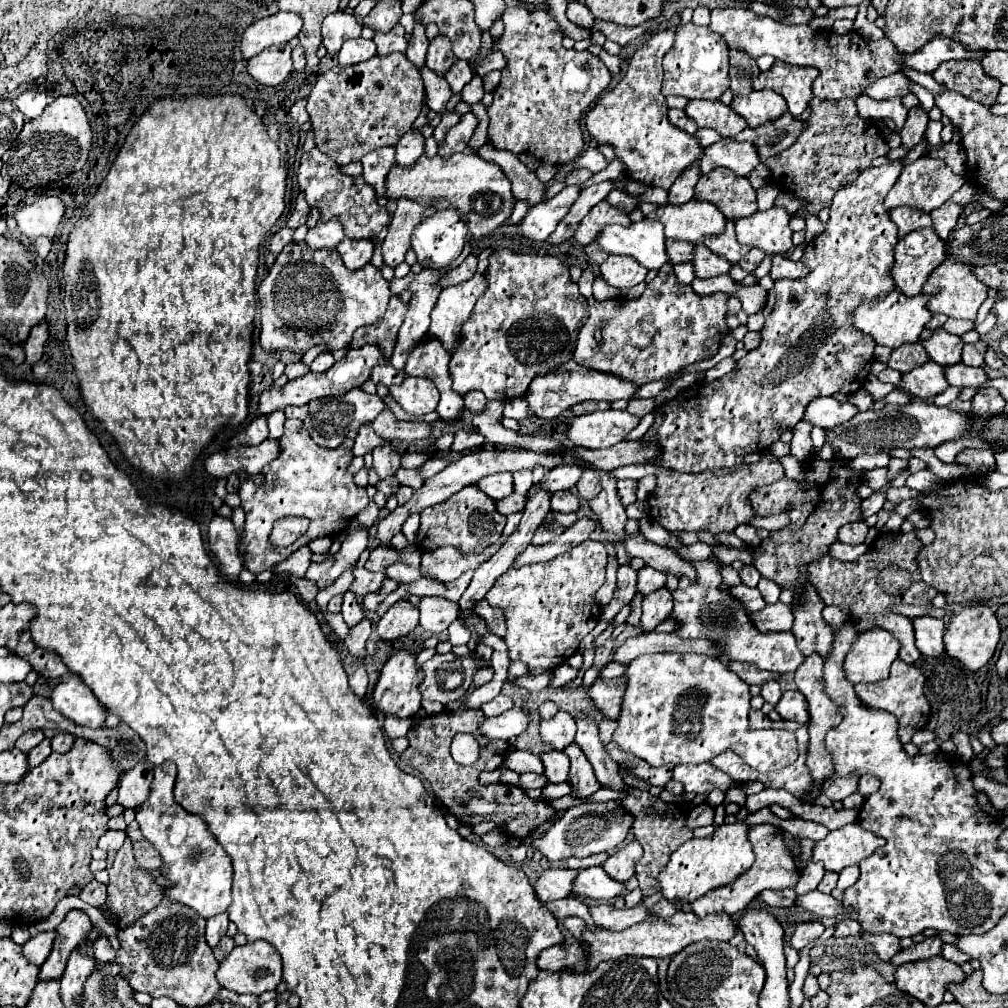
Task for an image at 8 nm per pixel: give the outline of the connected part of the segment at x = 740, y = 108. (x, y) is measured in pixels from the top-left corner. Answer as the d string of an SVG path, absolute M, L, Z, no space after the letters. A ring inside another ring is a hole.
M751 91L745 97L733 97L729 105L737 115L741 115L749 127L759 127L771 119L777 119L787 111L787 103L775 91Z

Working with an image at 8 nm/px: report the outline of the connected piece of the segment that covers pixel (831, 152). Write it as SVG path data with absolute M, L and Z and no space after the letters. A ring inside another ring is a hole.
M813 97L809 109L809 119L805 121L803 133L797 141L783 153L767 159L765 167L785 191L809 201L809 205L801 211L819 213L823 207L831 205L833 195L841 187L857 179L857 175L865 171L875 157L885 155L889 147L877 125L859 117L855 99L851 97L839 101L823 101Z

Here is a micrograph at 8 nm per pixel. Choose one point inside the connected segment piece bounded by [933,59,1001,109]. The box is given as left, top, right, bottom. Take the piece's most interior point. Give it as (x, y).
(966, 77)

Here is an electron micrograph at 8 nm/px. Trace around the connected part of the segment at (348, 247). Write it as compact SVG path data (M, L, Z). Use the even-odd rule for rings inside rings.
M345 237L336 247L337 253L341 255L345 267L349 271L359 271L363 265L367 265L371 261L371 253L373 253L373 243L367 239L361 241L353 241Z

